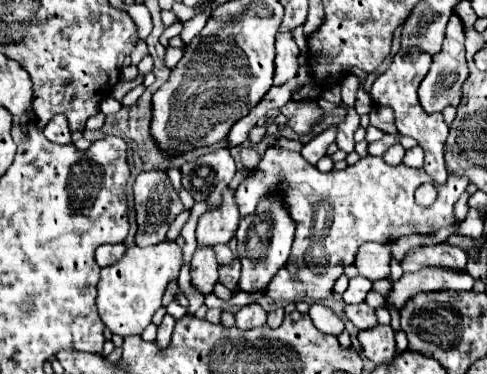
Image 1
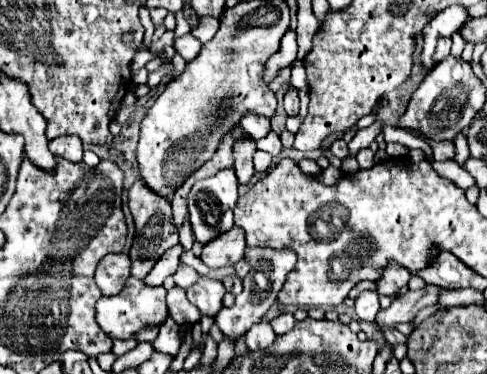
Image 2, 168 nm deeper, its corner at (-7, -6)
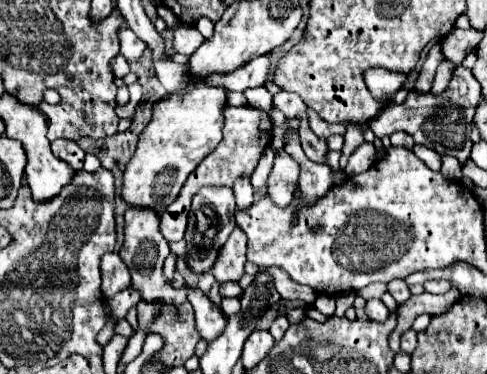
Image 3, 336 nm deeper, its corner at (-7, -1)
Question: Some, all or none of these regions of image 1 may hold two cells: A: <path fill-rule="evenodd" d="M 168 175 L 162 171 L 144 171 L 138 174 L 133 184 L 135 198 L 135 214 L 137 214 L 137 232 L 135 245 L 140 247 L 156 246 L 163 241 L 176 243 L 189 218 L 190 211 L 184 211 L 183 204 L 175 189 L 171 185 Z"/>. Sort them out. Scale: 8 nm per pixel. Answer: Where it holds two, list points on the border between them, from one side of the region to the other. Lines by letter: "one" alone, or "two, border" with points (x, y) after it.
A: two, border (184, 211), (168, 226), (164, 235), (165, 240)

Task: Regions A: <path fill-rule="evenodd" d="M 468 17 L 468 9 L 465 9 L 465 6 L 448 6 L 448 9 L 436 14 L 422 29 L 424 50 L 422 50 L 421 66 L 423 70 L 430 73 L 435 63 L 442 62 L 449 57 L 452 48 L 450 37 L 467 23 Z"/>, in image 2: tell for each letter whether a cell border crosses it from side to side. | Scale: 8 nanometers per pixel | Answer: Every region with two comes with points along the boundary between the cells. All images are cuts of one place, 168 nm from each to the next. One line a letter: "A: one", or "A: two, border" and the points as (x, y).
A: two, border (449, 37), (440, 36), (436, 40), (432, 57), (435, 62)

